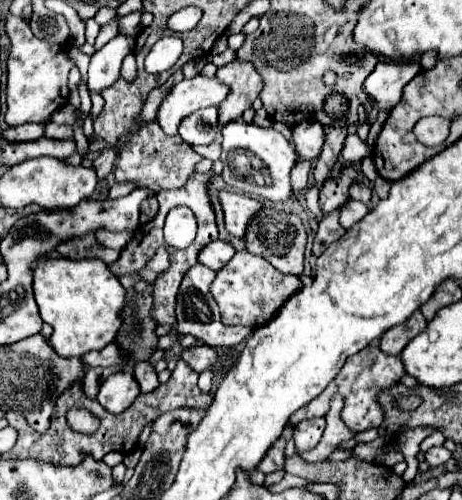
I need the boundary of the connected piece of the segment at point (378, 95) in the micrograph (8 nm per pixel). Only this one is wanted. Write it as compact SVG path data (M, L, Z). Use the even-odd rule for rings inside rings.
M377 64L375 70L365 80L365 92L373 98L379 110L391 110L405 88L405 84L421 70L415 64Z

